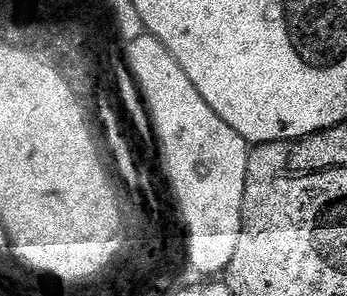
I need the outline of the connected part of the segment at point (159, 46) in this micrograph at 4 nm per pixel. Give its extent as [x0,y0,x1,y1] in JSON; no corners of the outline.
[124,33,250,277]

